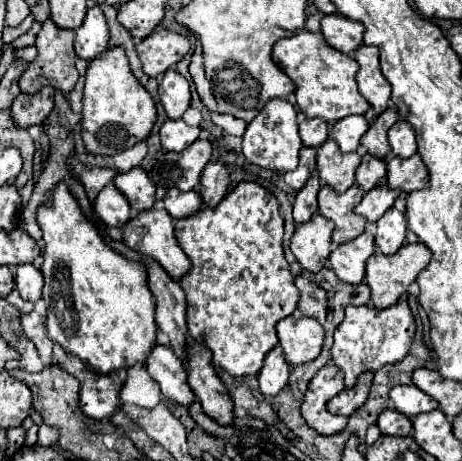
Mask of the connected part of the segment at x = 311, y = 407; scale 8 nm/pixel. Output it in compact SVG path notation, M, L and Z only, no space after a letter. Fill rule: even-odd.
M327 364L315 374L301 406L307 426L317 430L319 434L337 434L347 426L347 418L329 414L327 410L327 402L343 388L345 384L343 384L341 370L335 364Z

